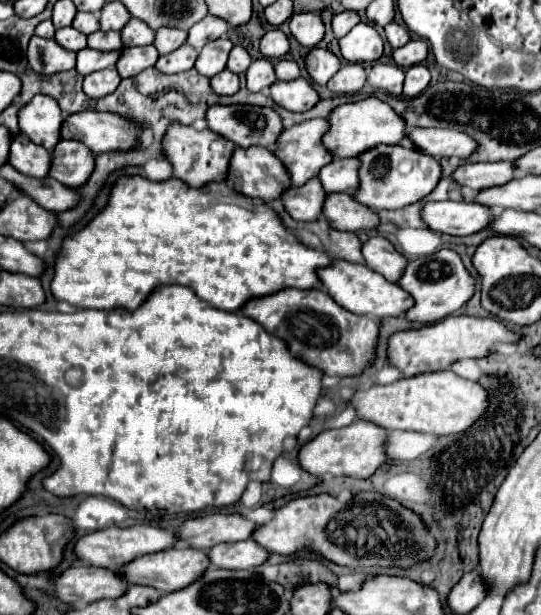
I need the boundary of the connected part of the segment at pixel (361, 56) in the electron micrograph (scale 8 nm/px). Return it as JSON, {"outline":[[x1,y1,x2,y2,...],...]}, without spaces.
{"outline":[[365,23,353,27,341,41,341,55,353,63,367,63,377,61,383,55,383,39,381,35]]}

